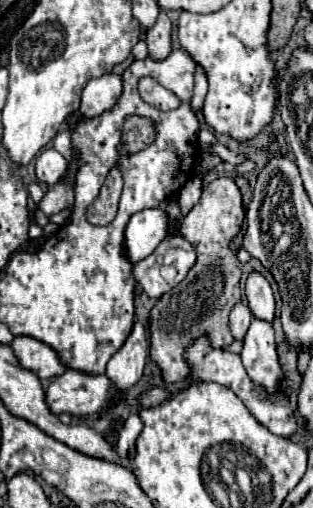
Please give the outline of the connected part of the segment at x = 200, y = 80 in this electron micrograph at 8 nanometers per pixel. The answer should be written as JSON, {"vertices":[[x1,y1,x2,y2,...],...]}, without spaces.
{"vertices":[[202,67,196,69,196,85,194,85,194,95,192,95,192,101,190,101,190,107,198,113,202,109,202,103,204,103,204,97,206,97,206,89,208,89,208,83,206,83,206,73]]}

